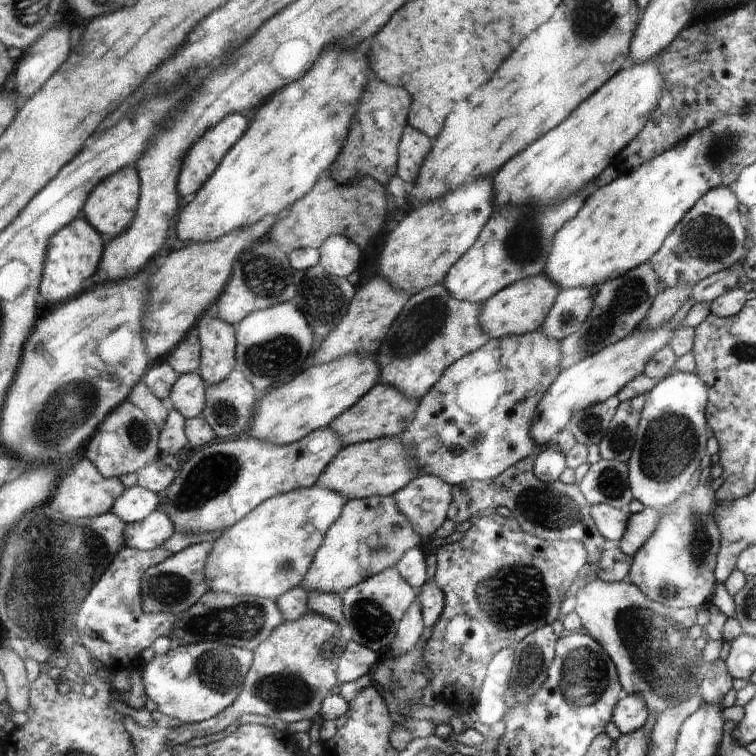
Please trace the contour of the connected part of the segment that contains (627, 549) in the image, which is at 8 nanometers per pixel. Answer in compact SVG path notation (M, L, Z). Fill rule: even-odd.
M644 508L642 512L630 516L628 530L626 530L624 538L620 540L622 552L628 556L634 556L636 550L640 548L640 544L644 544L646 538L652 534L656 522L658 522L658 514L654 508Z

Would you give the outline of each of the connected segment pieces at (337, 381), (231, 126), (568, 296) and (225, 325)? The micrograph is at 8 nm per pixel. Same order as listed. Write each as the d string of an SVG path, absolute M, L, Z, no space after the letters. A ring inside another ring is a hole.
M345 355L326 364L310 364L295 380L288 384L279 385L270 390L257 405L255 419L252 420L252 429L248 437L273 443L274 445L288 445L296 443L304 436L310 435L317 429L330 426L348 408L355 406L375 385L381 382L382 370L374 355Z
M242 114L229 115L221 124L213 127L209 132L191 149L186 163L183 165L183 172L179 179L179 194L184 200L191 199L203 190L204 184L215 176L219 167L227 158L227 155L240 143L240 136L244 134L248 122Z
M581 287L564 288L556 300L555 307L547 316L542 330L548 337L558 341L579 331L594 310L594 298L588 289Z
M204 316L198 325L203 345L201 376L209 386L225 381L237 370L238 332L235 326L216 316Z

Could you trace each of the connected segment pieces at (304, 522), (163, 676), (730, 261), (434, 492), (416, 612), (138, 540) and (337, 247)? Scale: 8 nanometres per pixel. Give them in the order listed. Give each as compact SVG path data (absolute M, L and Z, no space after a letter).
M317 483L260 504L214 543L207 567L212 591L257 595L275 602L292 588L299 587L326 532L340 518L345 502L342 494Z
M218 642L174 645L168 654L157 655L146 665L143 682L147 686L152 707L183 724L201 723L218 716L222 710L234 704L234 700L238 700L246 680L244 676L253 663L252 651L242 650L238 646L224 646Z
M729 187L712 188L705 196L702 196L691 210L678 222L678 225L672 230L667 241L659 252L650 260L659 273L665 287L694 287L698 282L722 271L727 267L742 264L742 256L746 252L746 227L745 218L738 211L739 202Z
M419 475L403 491L396 492L394 498L403 514L410 518L415 532L419 536L427 537L435 534L442 527L442 524L446 522L448 506L452 502L452 488L452 485L447 484L436 476Z
M418 600L408 608L408 612L404 614L400 620L397 636L392 644L396 652L402 654L417 647L416 643L420 643L420 638L424 637L423 617L420 611Z
M156 510L147 520L129 524L125 547L152 551L164 547L176 532L172 518L166 512Z
M332 236L332 240L328 240L328 244L324 244L324 248L320 248L320 256L324 256L324 260L320 260L322 268L328 274L347 278L350 272L354 272L360 260L360 250L358 245L346 236Z

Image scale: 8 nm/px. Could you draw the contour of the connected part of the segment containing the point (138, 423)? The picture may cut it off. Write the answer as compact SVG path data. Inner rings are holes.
M129 400L101 425L90 441L86 457L90 458L107 478L120 478L126 474L138 473L157 460L162 455L160 442L159 426Z

